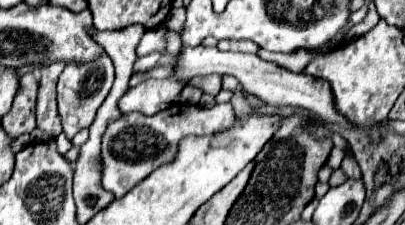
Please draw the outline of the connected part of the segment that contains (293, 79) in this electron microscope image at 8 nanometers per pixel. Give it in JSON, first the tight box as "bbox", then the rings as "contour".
{"bbox":[176,47,352,129],"contour":[[[184,47],[178,61],[176,61],[176,77],[180,81],[186,81],[190,77],[196,75],[210,75],[210,73],[228,73],[234,75],[240,85],[244,87],[244,91],[258,95],[262,101],[266,101],[268,105],[276,105],[276,107],[302,107],[310,113],[314,113],[316,117],[350,129],[352,123],[346,121],[338,111],[336,111],[336,103],[332,103],[332,91],[330,91],[330,83],[324,79],[314,79],[310,75],[304,73],[292,73],[292,71],[284,71],[284,67],[276,67],[274,63],[268,63],[264,59],[260,59],[258,55],[250,55],[250,53],[224,53],[218,51],[216,47]]]}

